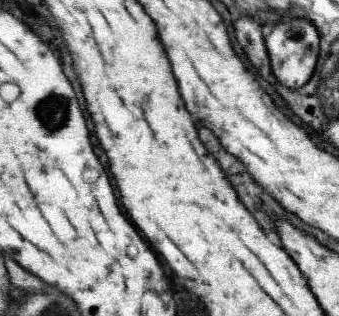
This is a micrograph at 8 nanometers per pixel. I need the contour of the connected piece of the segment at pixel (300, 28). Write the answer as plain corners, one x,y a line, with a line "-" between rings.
282,17
265,39
276,80
290,89
308,86
308,81
314,76
314,70
318,66
316,62
320,60
318,54
321,52
321,38
316,24
302,17

